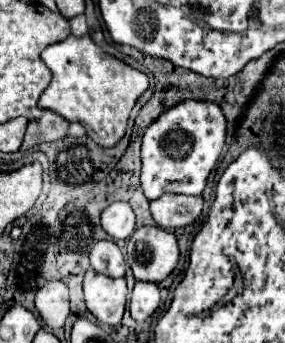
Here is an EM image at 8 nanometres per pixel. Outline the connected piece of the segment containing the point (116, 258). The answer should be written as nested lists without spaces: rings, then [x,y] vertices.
[[[98,241],[90,251],[90,265],[108,277],[124,277],[126,271],[122,251],[114,241]]]

